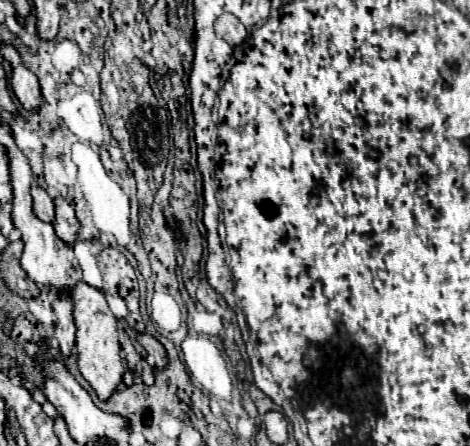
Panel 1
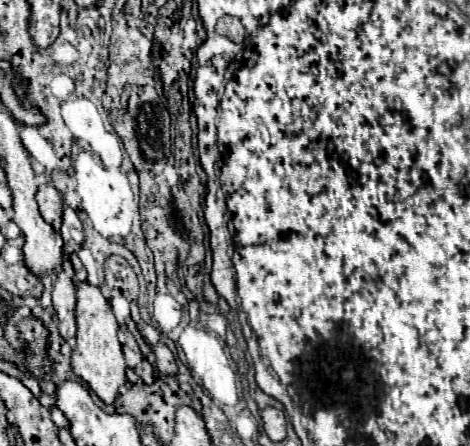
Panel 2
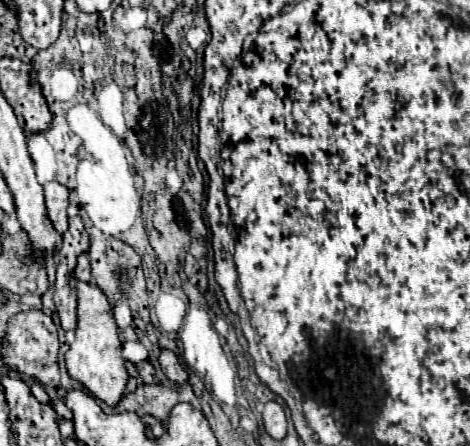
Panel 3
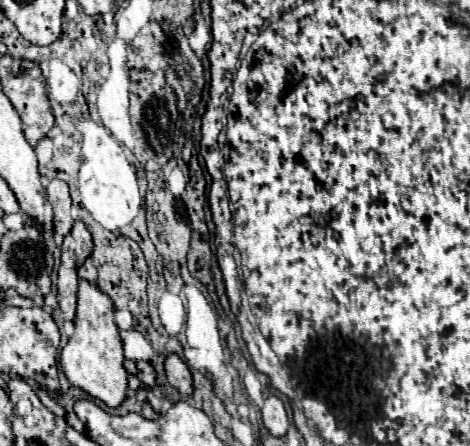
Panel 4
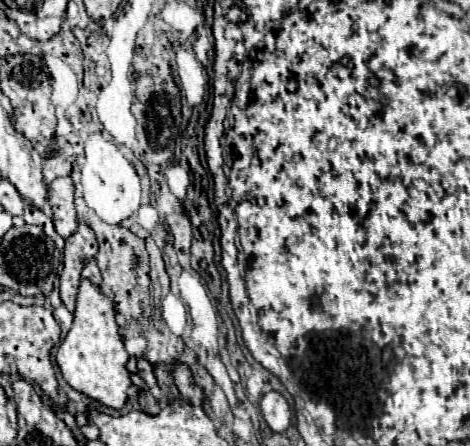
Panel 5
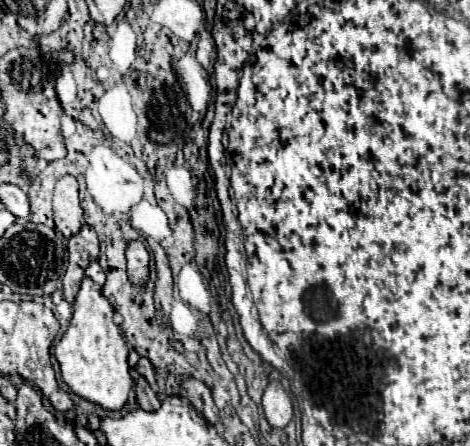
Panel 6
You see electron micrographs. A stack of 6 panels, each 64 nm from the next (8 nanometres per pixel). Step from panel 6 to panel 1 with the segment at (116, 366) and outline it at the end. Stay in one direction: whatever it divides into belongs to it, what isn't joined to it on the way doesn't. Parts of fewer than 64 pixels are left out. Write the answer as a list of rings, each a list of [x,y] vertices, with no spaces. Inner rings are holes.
[[[86,282],[76,284],[76,288],[72,290],[72,300],[74,300],[74,322],[78,328],[76,330],[76,350],[78,350],[76,364],[78,364],[80,374],[96,390],[98,398],[106,402],[112,396],[112,392],[118,388],[118,384],[122,382],[122,374],[124,374],[120,342],[116,336],[118,320],[110,312],[104,294],[98,288],[88,286]]]

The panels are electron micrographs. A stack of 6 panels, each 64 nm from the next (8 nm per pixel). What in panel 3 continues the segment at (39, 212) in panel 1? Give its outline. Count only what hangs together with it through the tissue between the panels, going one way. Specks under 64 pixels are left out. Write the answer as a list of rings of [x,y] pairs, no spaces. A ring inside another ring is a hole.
[[[52,180],[44,184],[44,196],[46,196],[48,214],[50,214],[50,220],[56,232],[64,234],[68,230],[68,212],[66,212],[68,210],[68,188]]]

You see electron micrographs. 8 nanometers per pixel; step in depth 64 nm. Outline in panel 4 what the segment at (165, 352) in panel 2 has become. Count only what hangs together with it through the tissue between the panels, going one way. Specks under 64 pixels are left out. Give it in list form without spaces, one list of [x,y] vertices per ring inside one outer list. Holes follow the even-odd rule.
[[[176,354],[166,358],[166,376],[168,382],[182,394],[182,398],[190,398],[192,396],[192,374],[186,366],[184,360],[180,360]]]

